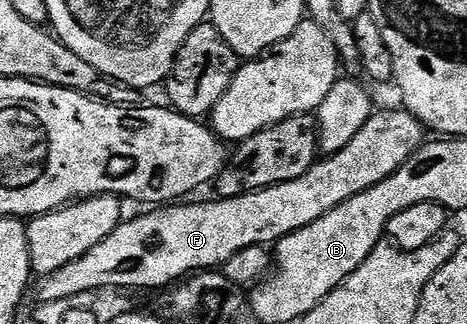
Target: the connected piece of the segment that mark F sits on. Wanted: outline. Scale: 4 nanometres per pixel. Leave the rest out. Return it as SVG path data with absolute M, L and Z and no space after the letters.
M397 107L385 113L373 112L362 131L358 131L342 151L317 160L310 171L298 175L298 179L237 197L196 201L193 205L169 203L149 208L141 217L121 220L119 227L110 231L98 247L90 247L90 251L74 259L74 263L66 263L66 267L58 267L58 271L40 277L34 285L35 300L57 302L72 295L95 294L101 290L160 291L189 275L223 267L232 256L246 248L275 246L286 235L314 223L314 219L322 219L326 211L334 211L334 207L346 203L346 199L354 199L354 195L394 175L425 141L424 126L407 109Z

